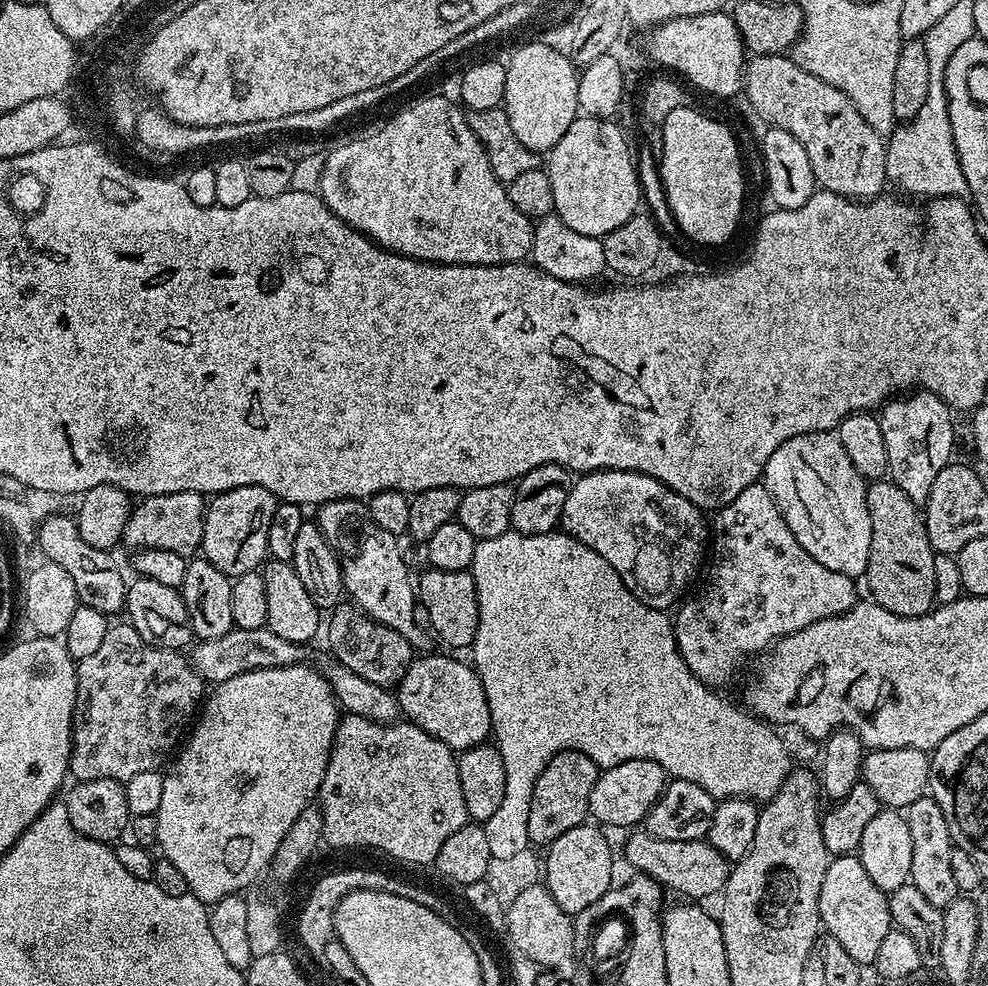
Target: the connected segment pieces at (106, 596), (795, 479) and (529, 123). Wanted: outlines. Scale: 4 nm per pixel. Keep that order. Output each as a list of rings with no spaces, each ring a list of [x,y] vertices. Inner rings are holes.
[[[45,515],[38,525],[38,545],[45,561],[62,566],[70,578],[74,578],[74,590],[78,590],[81,604],[94,606],[106,617],[115,617],[115,612],[123,613],[126,608],[126,579],[120,573],[111,551],[103,552],[94,546],[89,546],[78,534],[78,526],[71,515]]]
[[[835,431],[811,432],[790,438],[790,442],[782,442],[782,446],[770,454],[770,462],[766,462],[762,483],[774,498],[786,526],[790,526],[794,538],[798,538],[802,550],[806,550],[810,558],[822,562],[822,566],[838,574],[853,578],[867,573],[872,545],[872,512],[866,506],[868,489],[864,477],[858,474],[846,450],[842,450],[842,442]]]
[[[524,44],[509,60],[506,60],[506,90],[504,91],[503,109],[510,118],[510,126],[514,126],[514,134],[518,134],[518,142],[531,152],[547,153],[570,130],[578,115],[578,82],[580,77],[576,65],[571,64],[560,53],[559,47],[548,44]]]

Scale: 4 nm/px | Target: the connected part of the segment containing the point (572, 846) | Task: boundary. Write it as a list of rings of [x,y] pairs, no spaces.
[[[585,822],[566,830],[550,845],[543,857],[543,883],[554,894],[554,902],[575,917],[586,906],[594,906],[613,887],[612,848],[595,823]]]

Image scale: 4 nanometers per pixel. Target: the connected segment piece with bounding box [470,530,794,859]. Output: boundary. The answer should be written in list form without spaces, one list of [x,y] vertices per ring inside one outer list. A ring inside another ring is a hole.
[[[553,530],[546,534],[527,536],[521,532],[506,531],[498,534],[498,538],[486,538],[479,541],[474,550],[474,558],[470,569],[474,578],[474,586],[478,594],[478,630],[470,649],[471,663],[476,673],[480,675],[482,686],[486,690],[486,702],[490,706],[492,719],[492,736],[494,744],[499,748],[502,763],[505,766],[506,792],[503,795],[498,810],[483,823],[486,830],[486,843],[490,845],[490,854],[494,859],[512,859],[514,854],[521,853],[530,847],[528,827],[530,826],[530,798],[534,794],[534,782],[542,770],[554,758],[554,754],[566,750],[578,750],[588,755],[597,769],[613,768],[627,760],[653,760],[664,768],[669,777],[694,782],[706,790],[706,794],[717,798],[731,798],[742,796],[757,802],[767,802],[775,796],[776,791],[784,784],[788,773],[793,771],[792,756],[784,745],[773,725],[763,721],[759,716],[752,715],[751,711],[731,704],[720,697],[719,691],[703,684],[696,675],[686,666],[682,654],[678,650],[676,630],[667,611],[646,606],[622,582],[622,578],[590,546],[578,542],[573,536],[563,530]]]

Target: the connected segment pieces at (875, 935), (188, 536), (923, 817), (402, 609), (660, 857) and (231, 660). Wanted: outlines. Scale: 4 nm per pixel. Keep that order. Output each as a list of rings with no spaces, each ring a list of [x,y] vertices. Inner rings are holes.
[[[859,855],[832,856],[829,859],[826,878],[822,878],[822,890],[818,894],[820,922],[823,931],[838,938],[842,950],[846,950],[846,954],[850,954],[856,964],[875,965],[880,944],[894,926],[888,898],[889,893],[874,886]]]
[[[175,492],[143,497],[133,507],[126,522],[123,543],[129,544],[132,550],[141,548],[174,550],[174,554],[185,558],[191,557],[195,553],[192,551],[197,551],[202,542],[205,507],[205,497],[199,492]]]
[[[926,794],[907,808],[906,819],[910,826],[910,883],[918,886],[918,890],[929,902],[934,902],[934,906],[943,910],[961,895],[954,883],[950,863],[954,845],[950,838],[950,826],[946,826],[946,814],[942,814],[942,806],[938,806],[938,802]]]
[[[331,500],[319,505],[317,512],[320,513],[314,516],[314,522],[340,560],[347,599],[379,624],[398,630],[417,653],[427,653],[434,640],[429,629],[416,621],[418,592],[413,577],[412,580],[408,577],[408,564],[400,553],[398,537],[390,534],[390,530],[382,530],[378,522],[369,518],[367,503],[363,500]]]
[[[636,830],[624,844],[624,856],[636,867],[637,873],[651,877],[661,884],[669,893],[677,892],[677,897],[687,898],[692,902],[704,902],[707,896],[723,893],[724,884],[728,881],[730,862],[707,839],[670,842],[666,838],[654,838],[647,830]]]
[[[267,626],[258,630],[232,630],[219,638],[199,641],[190,652],[190,659],[201,677],[212,684],[228,681],[242,672],[253,672],[255,669],[280,668],[283,665],[307,663],[309,647],[286,641]]]

